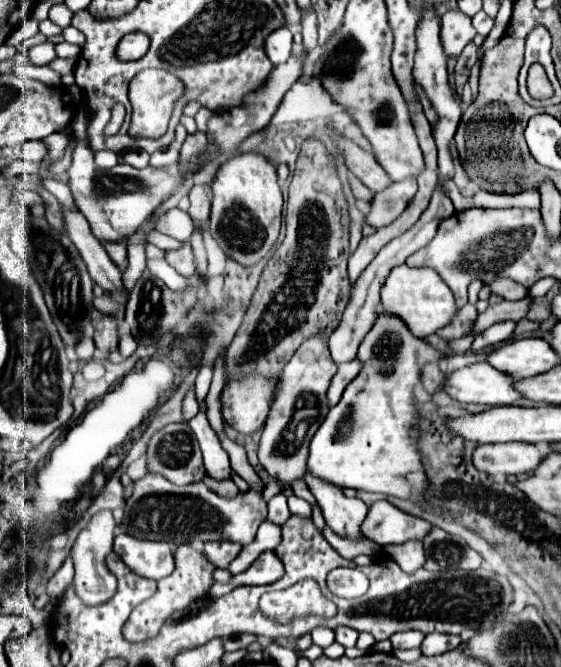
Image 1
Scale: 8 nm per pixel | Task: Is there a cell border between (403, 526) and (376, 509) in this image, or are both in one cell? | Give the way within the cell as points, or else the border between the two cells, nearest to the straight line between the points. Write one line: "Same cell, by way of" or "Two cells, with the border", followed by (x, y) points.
Same cell, by way of (391, 512)

